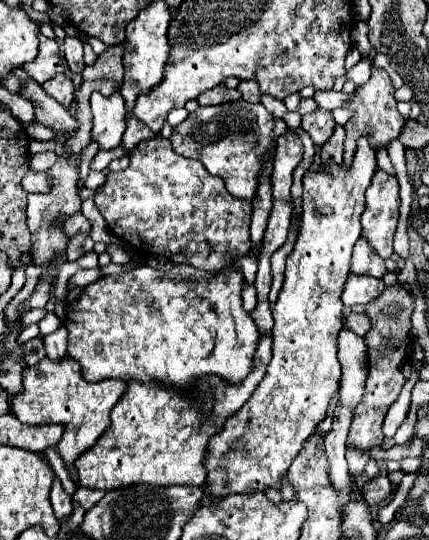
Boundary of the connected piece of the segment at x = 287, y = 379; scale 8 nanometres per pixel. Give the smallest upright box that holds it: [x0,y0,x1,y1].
[203,137,377,497]

